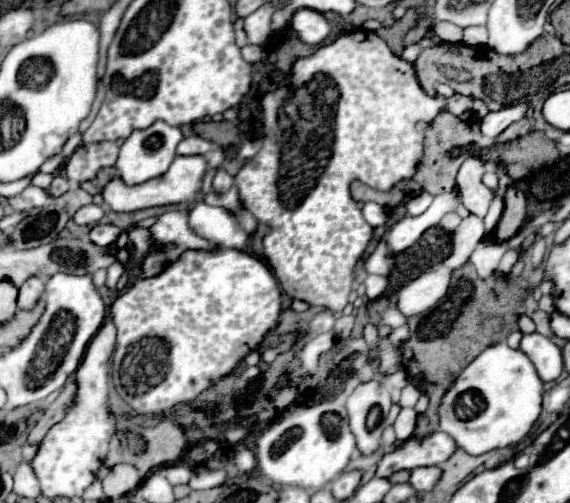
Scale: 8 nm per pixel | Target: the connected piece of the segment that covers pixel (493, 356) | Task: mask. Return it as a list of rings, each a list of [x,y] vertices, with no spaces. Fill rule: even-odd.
[[[506,342],[492,344],[460,372],[452,388],[448,388],[448,392],[444,394],[438,408],[440,430],[450,434],[456,446],[472,456],[480,456],[494,448],[518,444],[530,432],[532,424],[536,422],[542,410],[542,390],[544,390],[544,382],[540,380],[534,364],[524,352],[510,348]]]

